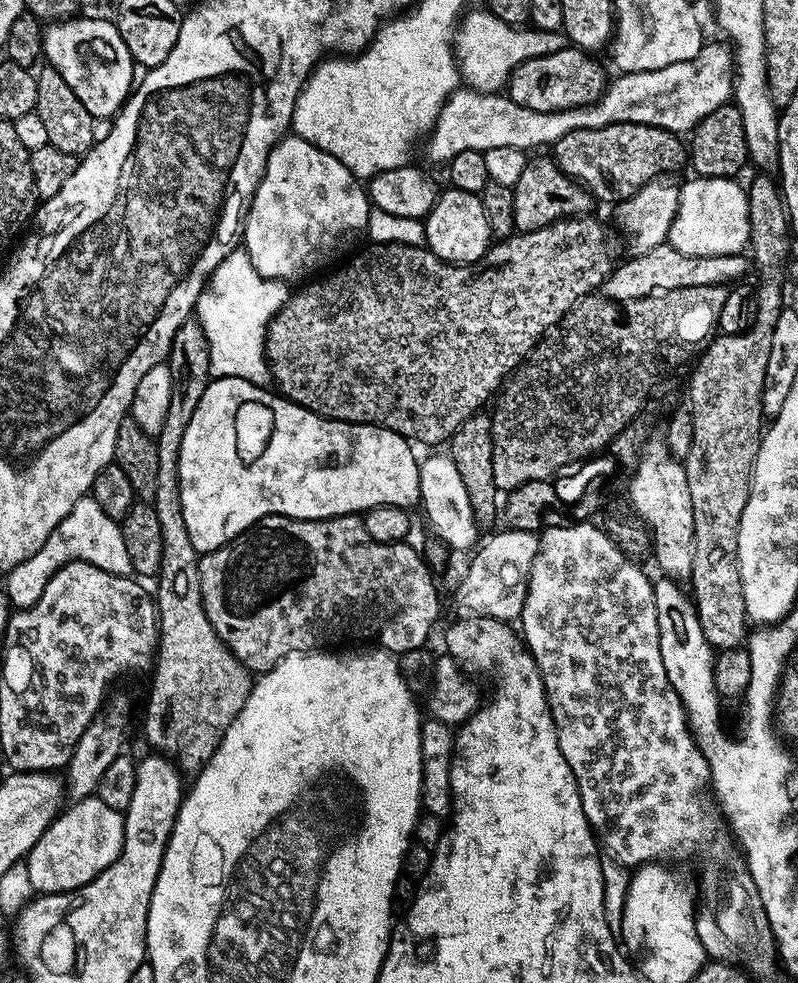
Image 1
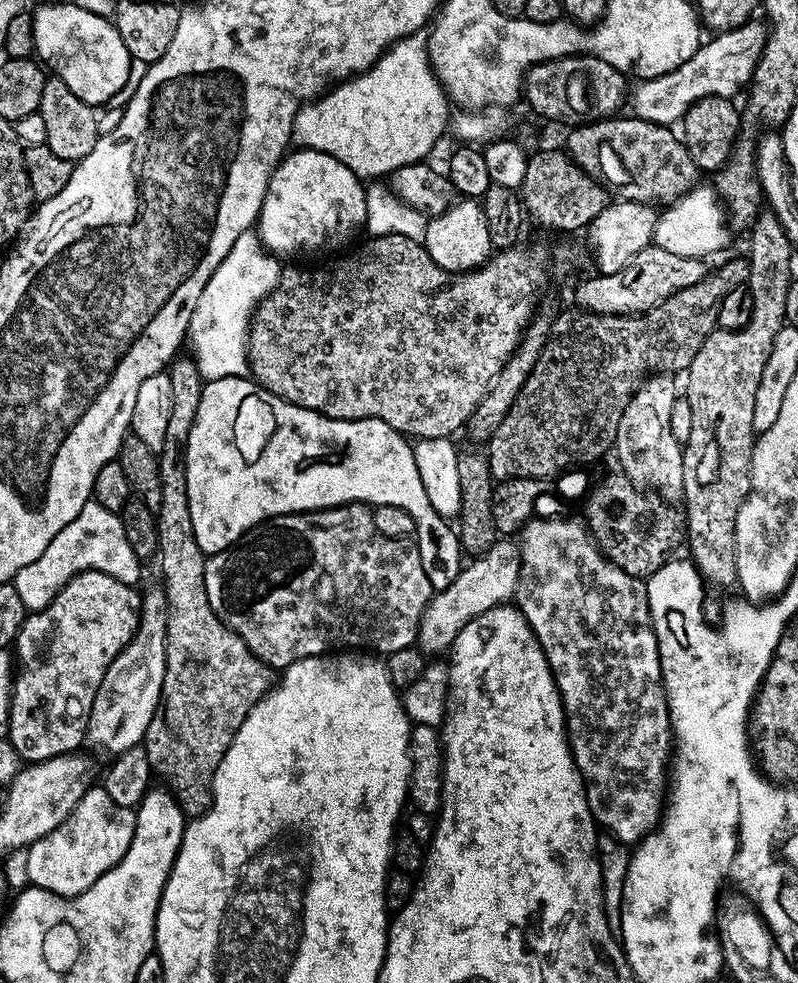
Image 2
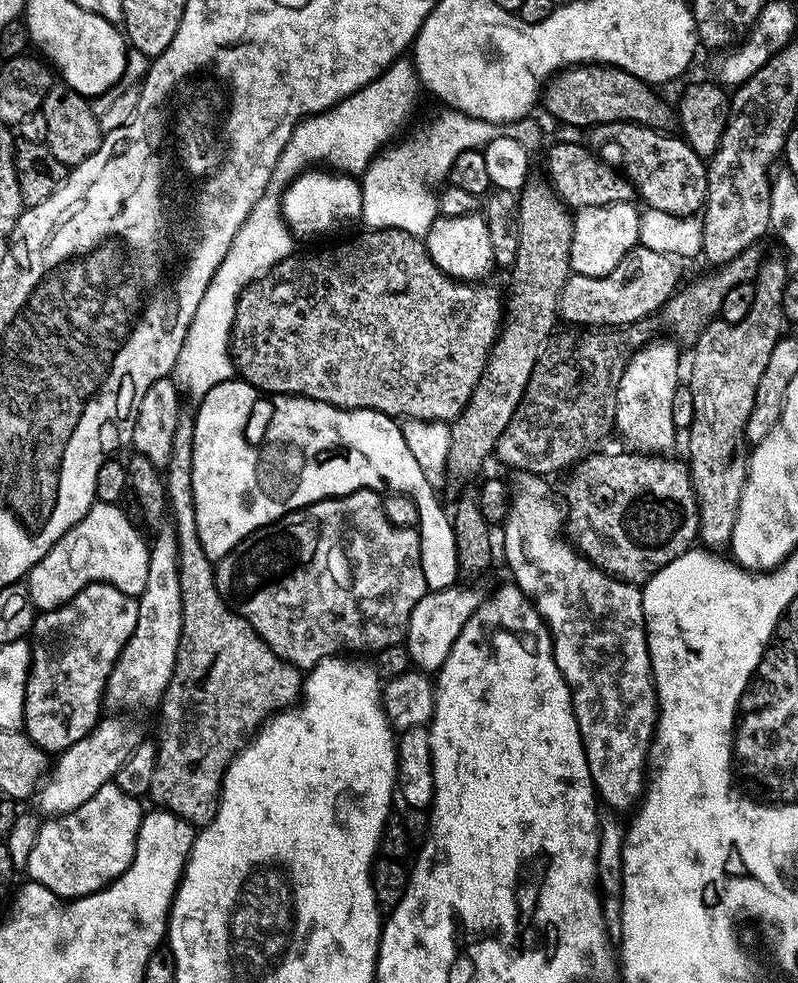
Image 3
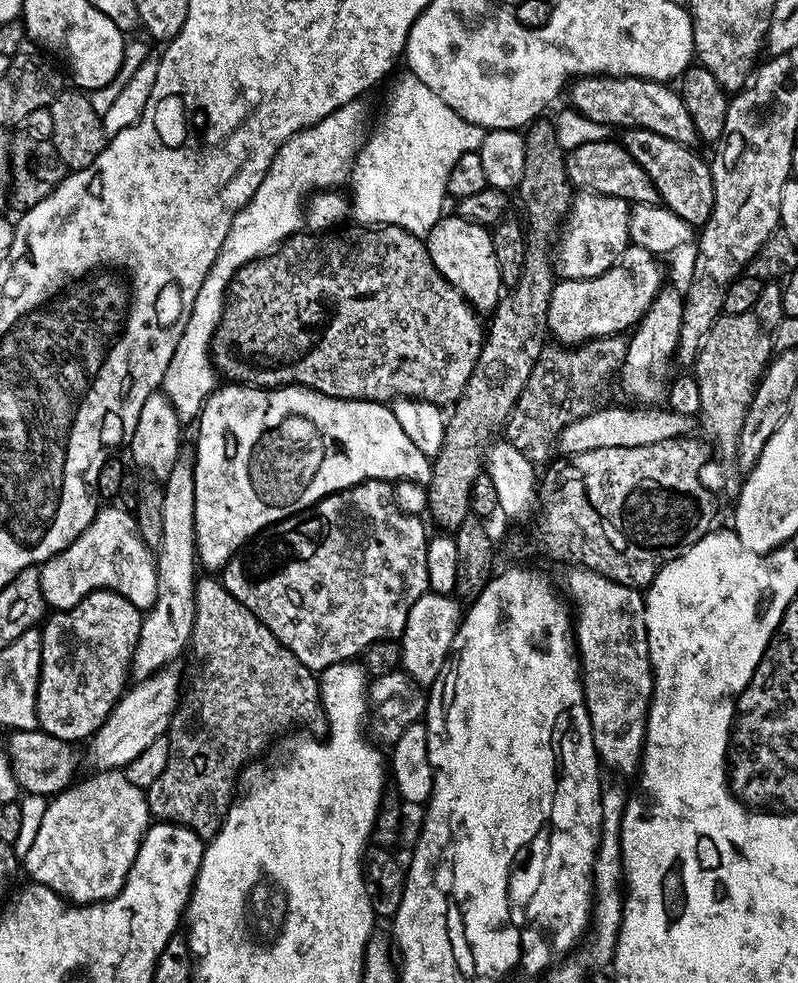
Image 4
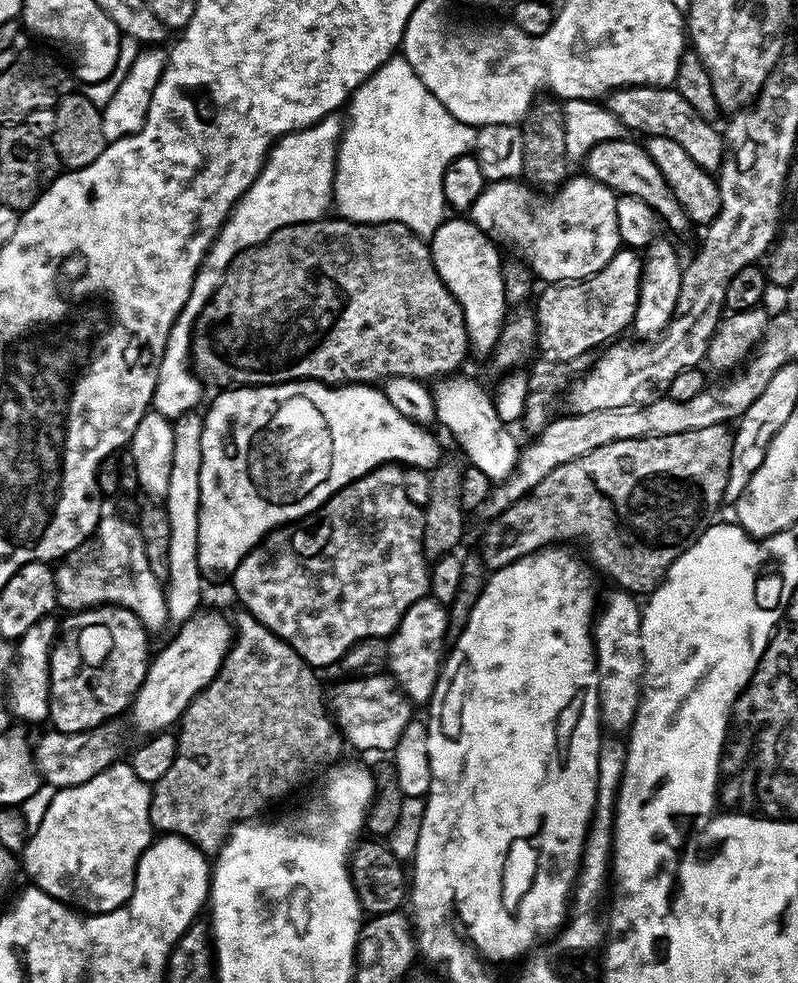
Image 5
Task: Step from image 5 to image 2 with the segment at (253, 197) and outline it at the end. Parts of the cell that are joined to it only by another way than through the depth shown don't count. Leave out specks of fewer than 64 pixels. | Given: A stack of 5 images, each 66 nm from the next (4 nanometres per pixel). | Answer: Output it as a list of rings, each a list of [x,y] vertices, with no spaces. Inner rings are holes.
[[[420,34],[407,36],[387,49],[374,67],[329,87],[316,99],[303,104],[296,111],[292,123],[292,140],[298,142],[300,148],[318,150],[338,158],[338,162],[346,165],[361,181],[372,182],[387,177],[407,164],[427,161],[432,147],[449,127],[448,108],[450,109],[448,93],[432,70],[425,37]],[[252,230],[241,234],[218,270],[214,270],[210,282],[206,282],[188,323],[186,340],[189,345],[192,343],[190,355],[204,381],[249,375],[248,330],[252,313],[269,292],[277,291],[281,280],[281,261],[265,248],[259,235]]]

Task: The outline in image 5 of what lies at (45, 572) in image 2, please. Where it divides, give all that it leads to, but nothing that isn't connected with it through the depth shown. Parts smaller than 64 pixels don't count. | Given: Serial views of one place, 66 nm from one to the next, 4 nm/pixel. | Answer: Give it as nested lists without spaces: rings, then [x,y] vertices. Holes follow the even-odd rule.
[[[105,515],[100,521],[100,525],[96,527],[95,532],[84,541],[82,546],[78,546],[74,551],[69,552],[67,557],[61,559],[59,563],[55,565],[54,575],[56,577],[56,602],[65,613],[71,614],[73,612],[83,612],[85,608],[94,608],[97,606],[115,606],[117,608],[125,608],[130,610],[136,617],[138,617],[144,624],[144,627],[149,630],[155,630],[160,628],[163,624],[169,623],[168,607],[164,601],[164,589],[162,582],[158,578],[154,578],[154,570],[150,570],[150,562],[146,562],[146,550],[142,546],[142,538],[140,537],[139,527],[135,523],[132,524],[128,520],[123,520],[120,516],[108,516]]]

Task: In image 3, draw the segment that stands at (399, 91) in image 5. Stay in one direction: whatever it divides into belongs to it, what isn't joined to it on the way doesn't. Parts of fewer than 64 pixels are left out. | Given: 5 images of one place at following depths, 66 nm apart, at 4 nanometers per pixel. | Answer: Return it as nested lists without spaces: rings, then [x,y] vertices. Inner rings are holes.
[[[440,110],[433,120],[428,120],[416,133],[412,140],[401,139],[395,146],[389,146],[380,155],[369,162],[368,169],[362,174],[360,189],[362,190],[362,220],[369,229],[397,228],[411,236],[425,237],[430,226],[438,215],[438,196],[432,193],[432,184],[443,181],[448,175],[450,166],[454,166],[454,158],[466,150],[482,150],[494,138],[502,135],[501,125],[491,124],[473,116],[467,116],[455,110]]]

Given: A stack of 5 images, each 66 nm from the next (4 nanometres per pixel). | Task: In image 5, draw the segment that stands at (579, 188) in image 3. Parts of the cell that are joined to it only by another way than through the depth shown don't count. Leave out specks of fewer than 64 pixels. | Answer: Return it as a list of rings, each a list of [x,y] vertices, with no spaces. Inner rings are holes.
[[[621,138],[616,140],[598,142],[589,150],[582,160],[583,171],[592,179],[605,184],[611,192],[633,196],[642,202],[646,202],[648,208],[653,208],[661,221],[668,223],[672,232],[684,232],[690,228],[690,221],[686,210],[682,210],[682,202],[674,198],[674,192],[662,178],[662,172],[658,166],[654,166],[654,160],[650,158],[643,143]]]

